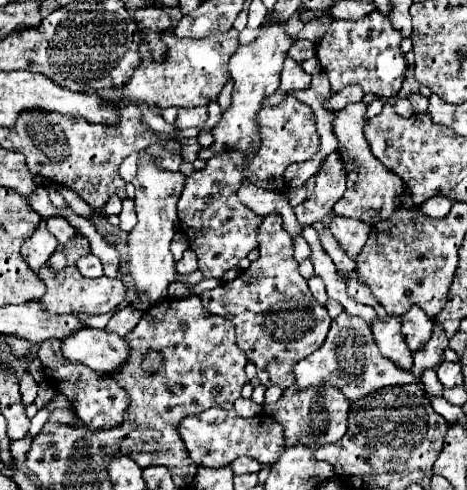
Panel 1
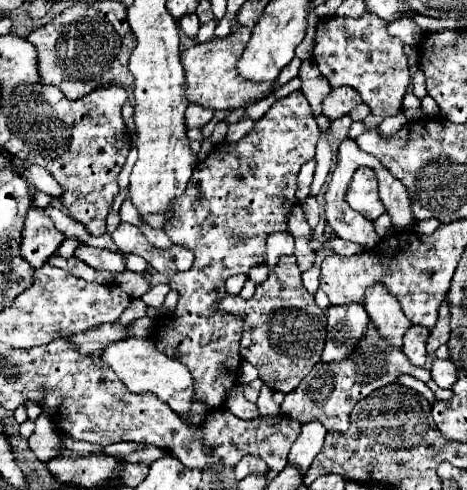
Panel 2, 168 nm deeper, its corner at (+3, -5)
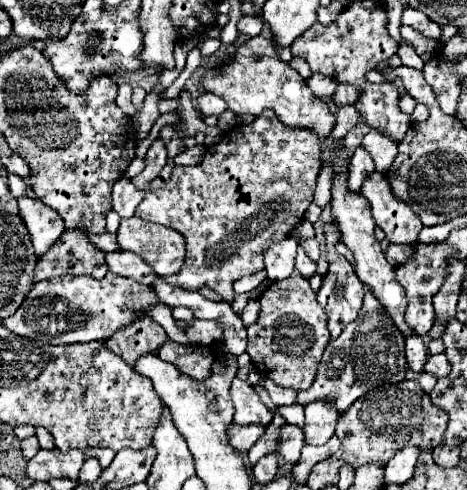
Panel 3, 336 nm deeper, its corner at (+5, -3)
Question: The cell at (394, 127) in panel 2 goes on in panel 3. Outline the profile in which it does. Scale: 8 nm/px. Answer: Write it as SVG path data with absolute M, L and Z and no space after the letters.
M370 130L364 140L362 146L370 152L370 156L374 158L376 164L376 172L386 174L388 168L392 166L392 160L396 158L396 144L382 132L378 130Z

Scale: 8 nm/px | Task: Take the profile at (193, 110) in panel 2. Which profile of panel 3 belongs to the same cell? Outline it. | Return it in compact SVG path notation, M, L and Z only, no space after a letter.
M206 92L206 94L200 94L200 98L198 98L198 104L200 104L200 110L202 110L202 114L222 114L228 106L224 104L224 100L220 100L218 96L214 96L212 94L212 98L210 98L210 94Z

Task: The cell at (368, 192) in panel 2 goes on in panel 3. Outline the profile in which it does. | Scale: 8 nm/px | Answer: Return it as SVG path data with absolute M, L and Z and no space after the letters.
M360 146L356 148L356 152L352 154L352 162L350 162L350 178L348 178L348 184L350 184L350 190L358 192L362 182L374 172L374 164L372 164L372 156L368 156L368 152Z

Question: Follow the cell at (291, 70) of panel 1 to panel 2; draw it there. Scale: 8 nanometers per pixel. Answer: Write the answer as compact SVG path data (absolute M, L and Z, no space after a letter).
M342 86L342 88L334 88L324 100L322 100L322 114L328 120L340 118L344 114L348 114L354 106L358 106L362 102L360 94L350 88L350 86Z

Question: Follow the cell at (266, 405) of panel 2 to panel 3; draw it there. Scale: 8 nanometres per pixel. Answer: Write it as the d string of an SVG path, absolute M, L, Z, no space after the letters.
M280 406L280 414L288 420L288 424L296 424L298 428L304 428L304 406Z

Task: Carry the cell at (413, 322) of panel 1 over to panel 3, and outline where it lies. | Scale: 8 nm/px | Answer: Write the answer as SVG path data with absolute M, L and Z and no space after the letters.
M412 334L410 338L406 338L406 360L408 360L408 368L412 372L424 372L424 364L428 360L428 350L424 346L424 340L418 334Z

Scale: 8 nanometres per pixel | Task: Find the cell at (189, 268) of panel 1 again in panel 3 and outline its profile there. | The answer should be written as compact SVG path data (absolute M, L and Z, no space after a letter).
M136 216L122 220L122 224L118 228L118 244L122 246L122 250L128 250L128 252L138 254L162 278L176 274L182 268L184 258L186 258L186 244L184 244L184 236L182 234L178 234L172 228L160 226L160 224L144 222L144 220L136 218Z

